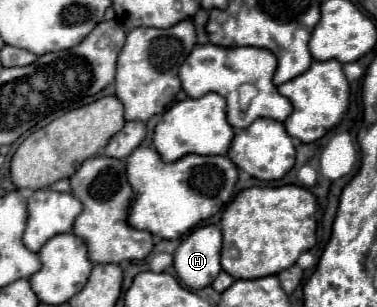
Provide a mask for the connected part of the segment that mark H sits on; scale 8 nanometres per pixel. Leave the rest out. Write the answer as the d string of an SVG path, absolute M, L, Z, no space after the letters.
M215 224L195 228L175 252L175 272L189 288L209 286L221 272L221 230Z

